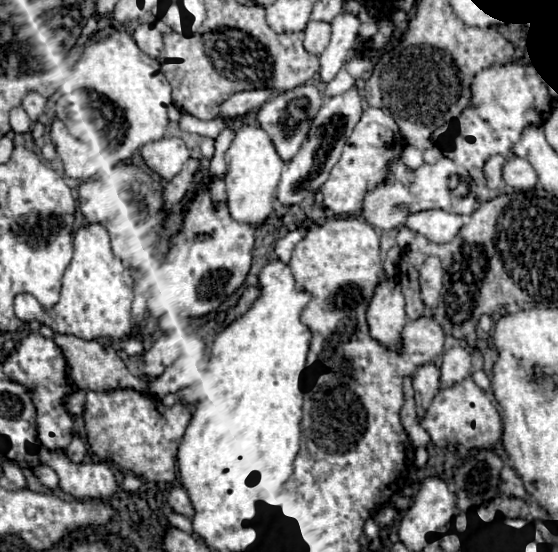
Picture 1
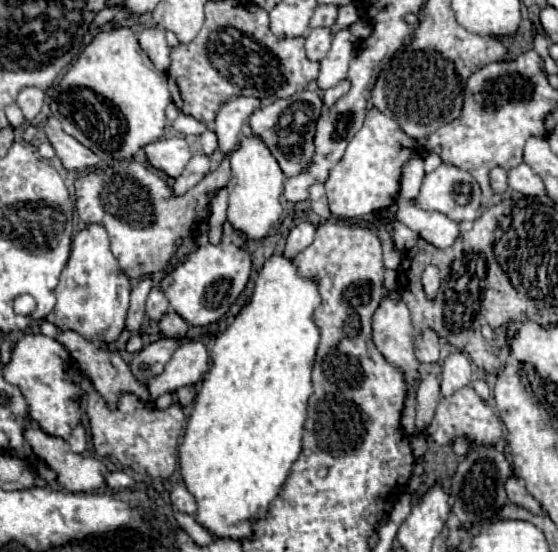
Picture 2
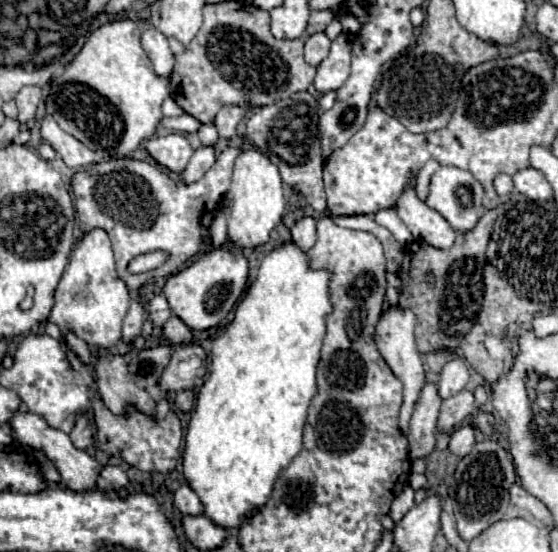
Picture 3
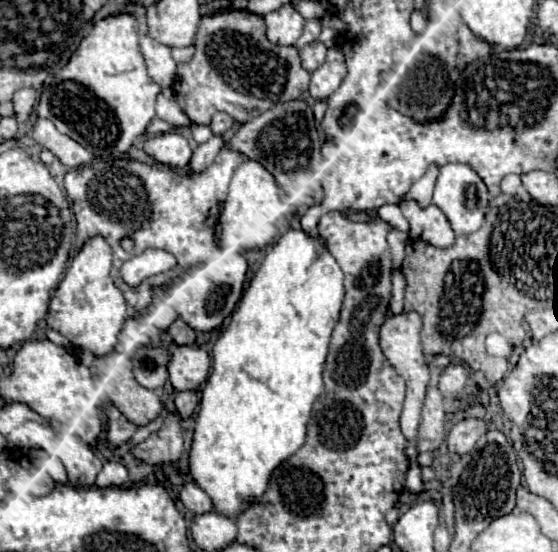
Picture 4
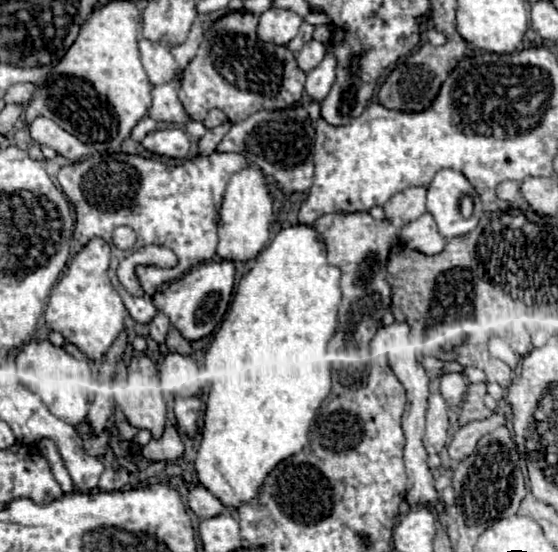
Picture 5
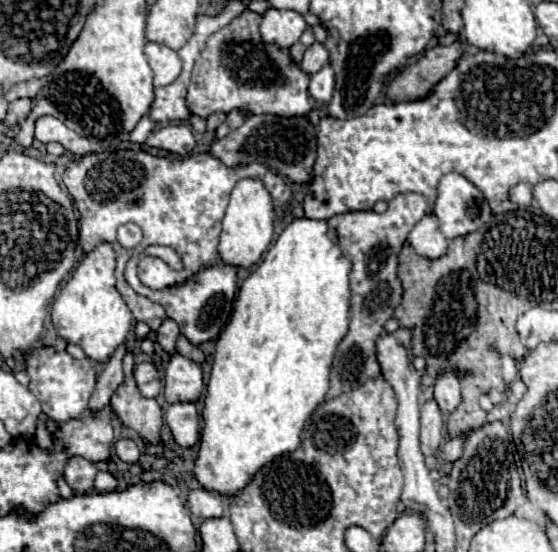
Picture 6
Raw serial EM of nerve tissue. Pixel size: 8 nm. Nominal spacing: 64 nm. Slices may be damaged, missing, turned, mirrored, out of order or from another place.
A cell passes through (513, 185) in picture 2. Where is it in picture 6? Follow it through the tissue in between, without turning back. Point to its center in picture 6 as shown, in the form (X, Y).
(556, 198)

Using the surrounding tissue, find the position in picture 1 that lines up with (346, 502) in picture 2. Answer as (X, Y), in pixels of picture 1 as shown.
(344, 499)

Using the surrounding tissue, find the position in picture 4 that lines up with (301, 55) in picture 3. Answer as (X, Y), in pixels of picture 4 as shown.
(298, 58)

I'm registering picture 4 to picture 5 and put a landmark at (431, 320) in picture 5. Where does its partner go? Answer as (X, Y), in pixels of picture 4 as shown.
(439, 316)

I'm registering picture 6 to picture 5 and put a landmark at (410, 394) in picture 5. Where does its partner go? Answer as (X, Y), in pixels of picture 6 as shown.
(405, 394)

